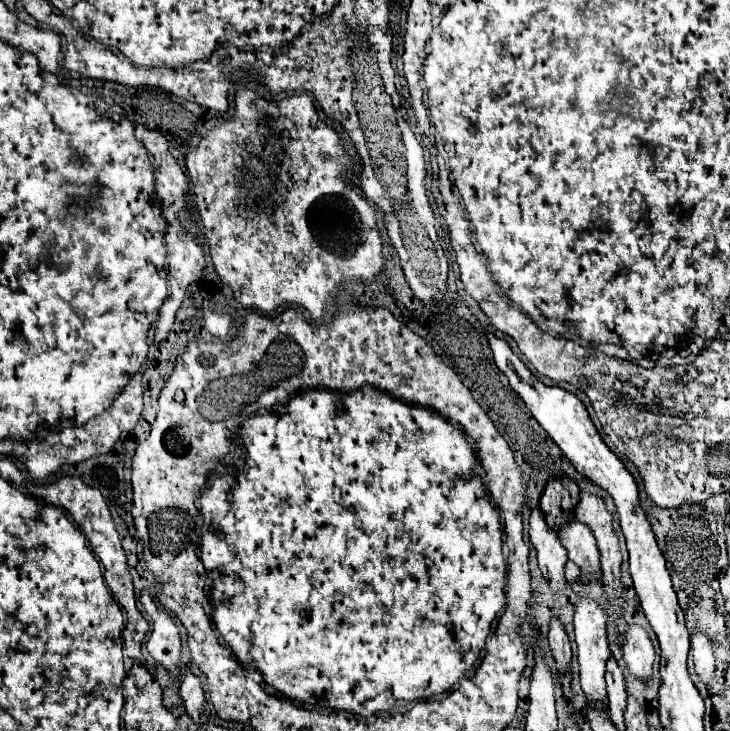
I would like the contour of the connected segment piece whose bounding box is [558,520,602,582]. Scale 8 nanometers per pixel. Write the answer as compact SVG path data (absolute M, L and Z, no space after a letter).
M572 520L568 526L564 526L558 534L562 546L568 550L568 558L578 564L586 574L592 574L598 582L602 576L600 570L600 552L596 548L594 534L586 524Z

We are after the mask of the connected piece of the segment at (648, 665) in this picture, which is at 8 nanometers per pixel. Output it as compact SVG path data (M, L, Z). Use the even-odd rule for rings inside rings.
M630 626L630 636L626 636L622 652L630 674L640 682L648 682L652 678L654 664L654 646L648 632L640 626Z

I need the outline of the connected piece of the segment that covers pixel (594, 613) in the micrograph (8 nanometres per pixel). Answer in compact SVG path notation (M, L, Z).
M582 598L576 606L574 628L576 628L576 644L578 644L580 684L582 684L582 690L586 694L586 700L594 708L608 710L604 672L606 672L606 662L610 660L610 650L608 650L608 642L606 642L606 614L604 614L604 610L592 598Z

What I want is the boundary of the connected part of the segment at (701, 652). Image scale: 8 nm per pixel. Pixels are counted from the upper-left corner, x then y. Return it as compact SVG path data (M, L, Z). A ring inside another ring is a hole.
M702 632L692 634L692 658L698 678L704 684L710 684L714 678L714 652L712 652L712 644Z

